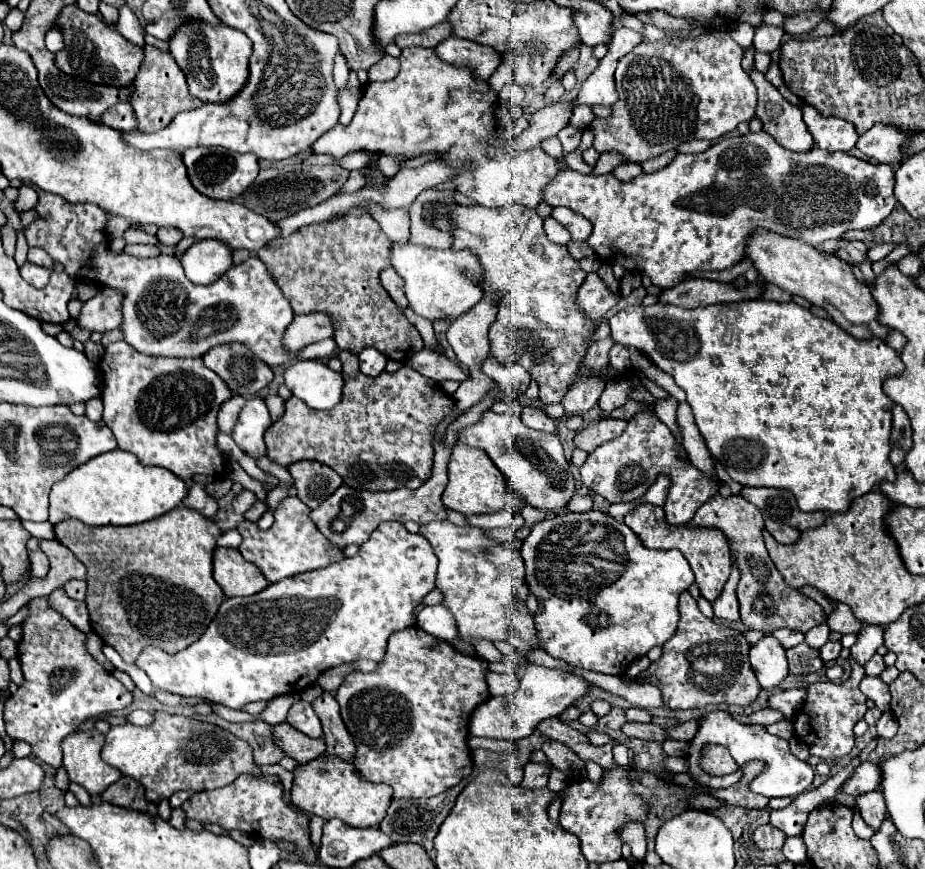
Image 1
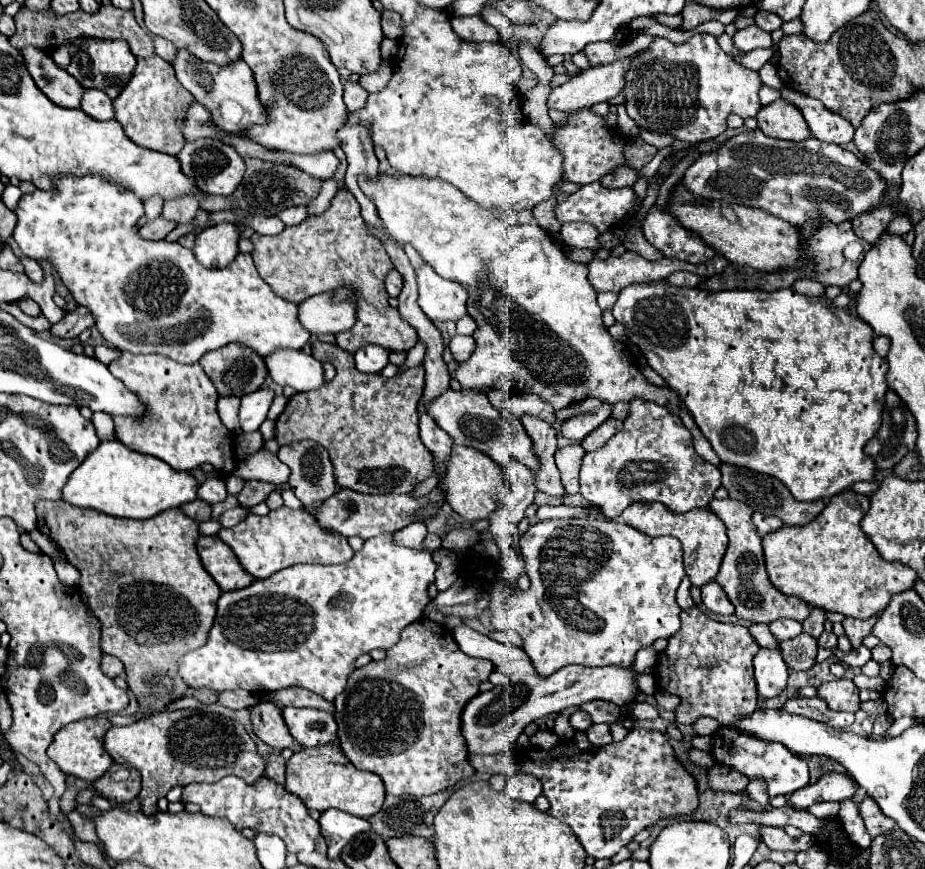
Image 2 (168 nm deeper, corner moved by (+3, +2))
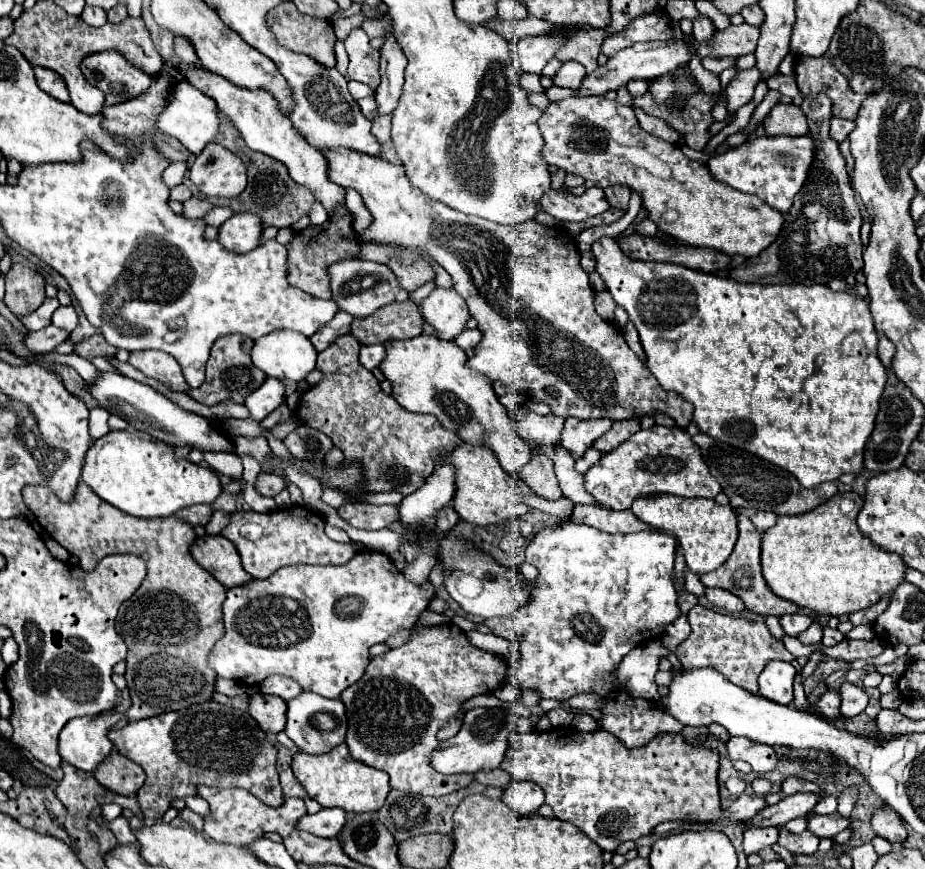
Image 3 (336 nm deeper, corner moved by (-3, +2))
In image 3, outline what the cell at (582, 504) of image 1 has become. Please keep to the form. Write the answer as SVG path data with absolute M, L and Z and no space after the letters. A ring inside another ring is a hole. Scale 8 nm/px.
M463 443L459 447L455 447L455 451L451 453L451 463L455 467L455 495L453 495L453 507L455 511L469 523L473 525L491 525L491 523L501 523L509 517L513 517L513 505L523 503L545 511L549 515L559 517L561 521L567 521L573 513L573 503L567 497L561 497L559 501L547 501L547 499L539 499L535 497L535 493L529 491L529 487L517 477L507 473L497 457L493 453L489 453L487 447L483 445L471 445L471 443Z

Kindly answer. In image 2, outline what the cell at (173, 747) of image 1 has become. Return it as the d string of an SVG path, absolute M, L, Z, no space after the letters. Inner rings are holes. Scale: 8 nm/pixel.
M199 709L155 713L127 727L111 727L103 747L115 763L131 765L141 773L143 789L139 801L145 813L155 813L157 801L175 785L215 783L227 775L237 775L253 785L265 771L263 759L241 723L219 715L205 715Z

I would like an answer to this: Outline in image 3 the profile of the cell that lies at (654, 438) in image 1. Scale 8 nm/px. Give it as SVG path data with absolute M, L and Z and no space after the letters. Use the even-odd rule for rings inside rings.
M653 425L651 429L641 429L639 433L635 433L631 439L627 439L623 445L619 445L617 449L605 453L601 457L601 461L597 465L593 465L587 473L585 473L585 489L601 503L609 505L613 511L623 511L629 509L633 499L639 495L655 495L655 493L671 493L671 495L679 495L679 497L707 497L707 499L715 499L721 493L721 485L719 481L715 481L707 469L707 465L703 463L703 459L699 457L699 449L697 445L693 445L689 433L685 429L679 427L661 427L661 425Z

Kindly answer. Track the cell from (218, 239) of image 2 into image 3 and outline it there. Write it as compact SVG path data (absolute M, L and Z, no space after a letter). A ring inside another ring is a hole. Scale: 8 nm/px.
M239 211L219 227L219 243L233 253L247 253L259 245L263 221L249 211Z

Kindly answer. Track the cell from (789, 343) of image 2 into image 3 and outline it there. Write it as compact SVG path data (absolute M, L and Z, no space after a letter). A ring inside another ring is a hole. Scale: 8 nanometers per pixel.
M603 237L593 243L595 255L595 271L601 275L607 291L613 295L617 305L623 305L629 313L629 321L639 331L641 347L647 355L647 367L657 377L659 385L667 391L679 393L685 401L689 401L693 409L695 425L733 447L747 449L765 461L771 461L789 473L793 473L799 483L807 489L821 485L823 481L837 481L843 473L859 473L863 469L863 445L875 427L875 413L879 411L879 393L887 381L887 371L877 357L877 331L871 321L871 313L867 309L867 301L853 293L837 293L825 285L759 285L759 283L739 283L729 277L699 273L693 269L685 269L675 263L655 263L655 261L637 261L625 255L617 241L611 237Z

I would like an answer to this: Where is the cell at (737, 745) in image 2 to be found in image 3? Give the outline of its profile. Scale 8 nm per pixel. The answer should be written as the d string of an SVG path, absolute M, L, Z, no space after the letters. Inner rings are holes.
M787 779L783 783L783 793L785 795L797 795L797 793L823 793L815 783L809 781L801 781L801 779Z

